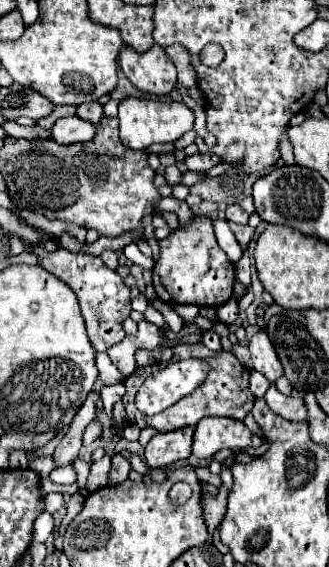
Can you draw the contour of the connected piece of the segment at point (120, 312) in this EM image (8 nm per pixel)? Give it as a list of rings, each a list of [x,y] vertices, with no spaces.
[[[35,246],[35,248],[27,248],[27,252],[35,254],[41,266],[45,266],[53,276],[61,278],[75,292],[85,318],[87,336],[95,350],[107,350],[123,340],[125,336],[123,320],[131,314],[131,290],[125,286],[123,278],[115,270],[109,270],[99,256],[75,254],[65,248],[47,252],[43,246]]]

